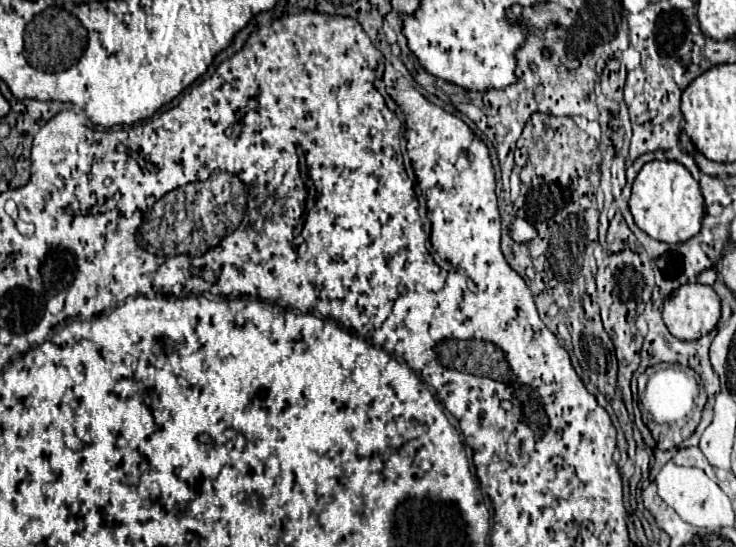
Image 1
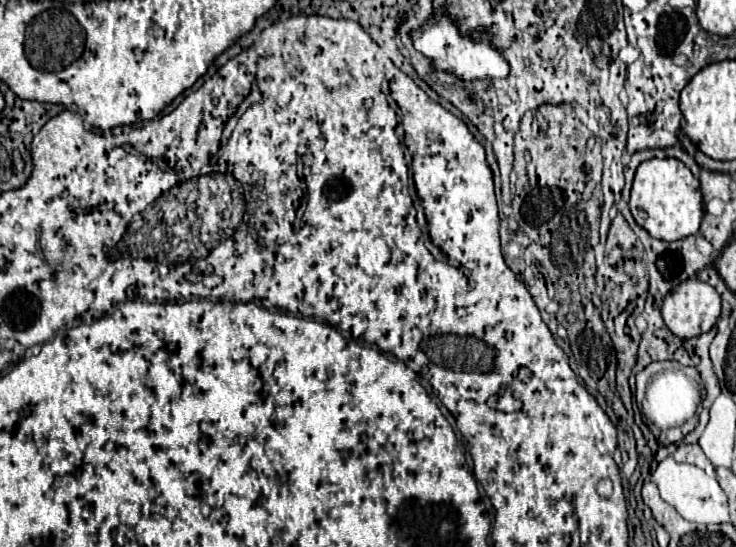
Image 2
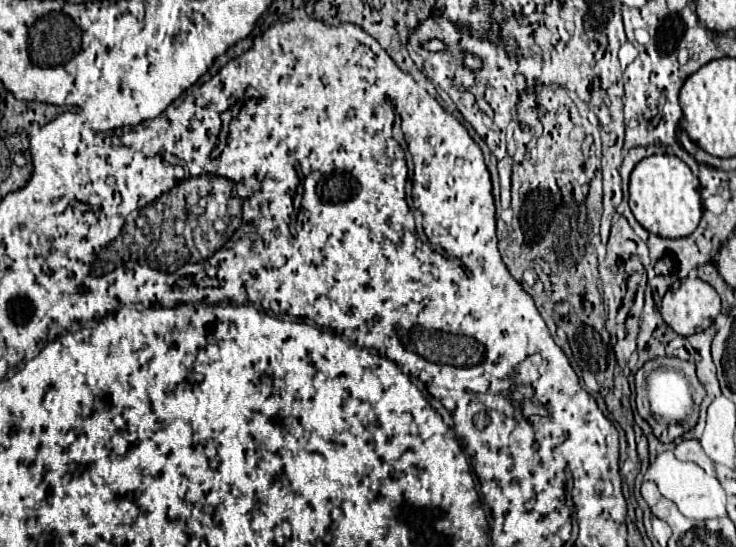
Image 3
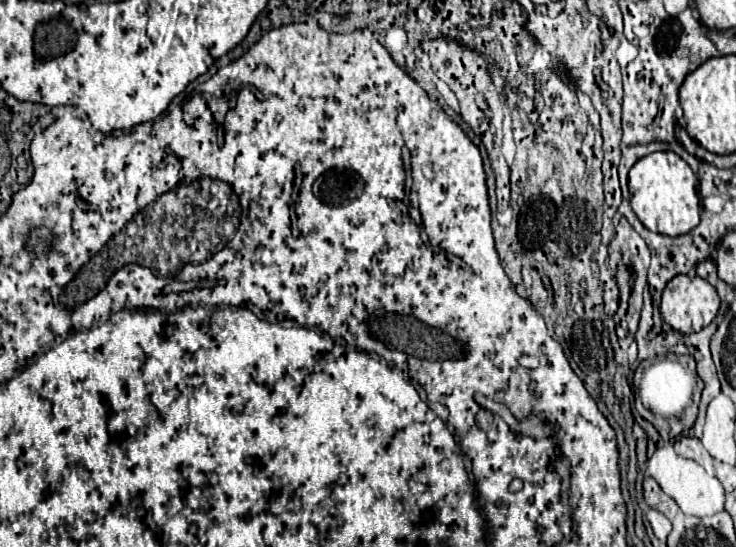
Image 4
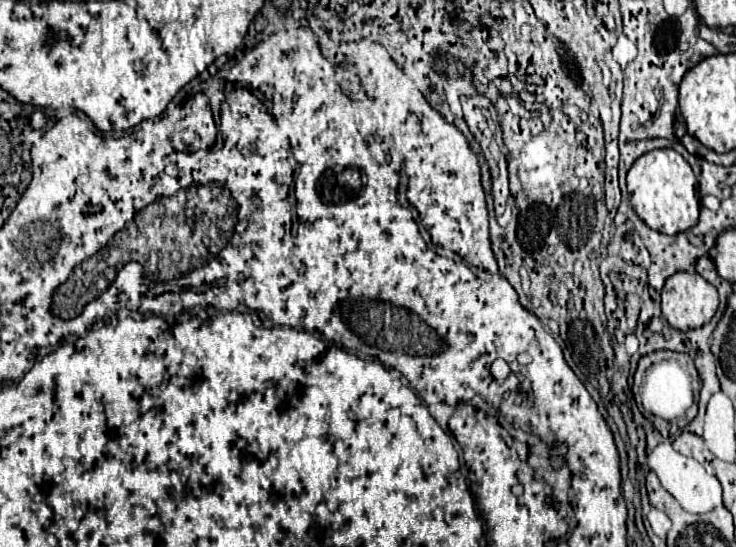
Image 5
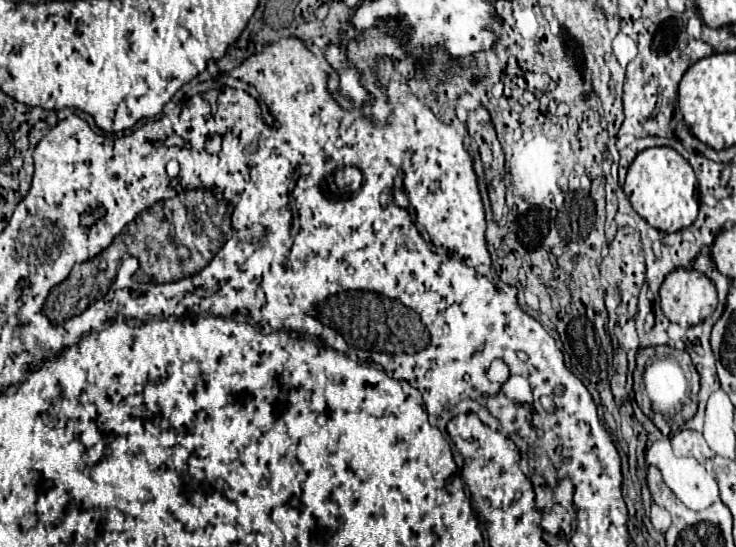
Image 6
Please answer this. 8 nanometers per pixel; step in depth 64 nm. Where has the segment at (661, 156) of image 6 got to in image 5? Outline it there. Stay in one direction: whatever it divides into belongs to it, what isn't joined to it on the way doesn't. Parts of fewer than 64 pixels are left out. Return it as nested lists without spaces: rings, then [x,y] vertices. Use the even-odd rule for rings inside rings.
[[[672,148],[652,150],[642,154],[628,170],[628,194],[636,214],[652,228],[664,234],[680,234],[692,228],[698,220],[700,196],[698,182],[690,164]]]

